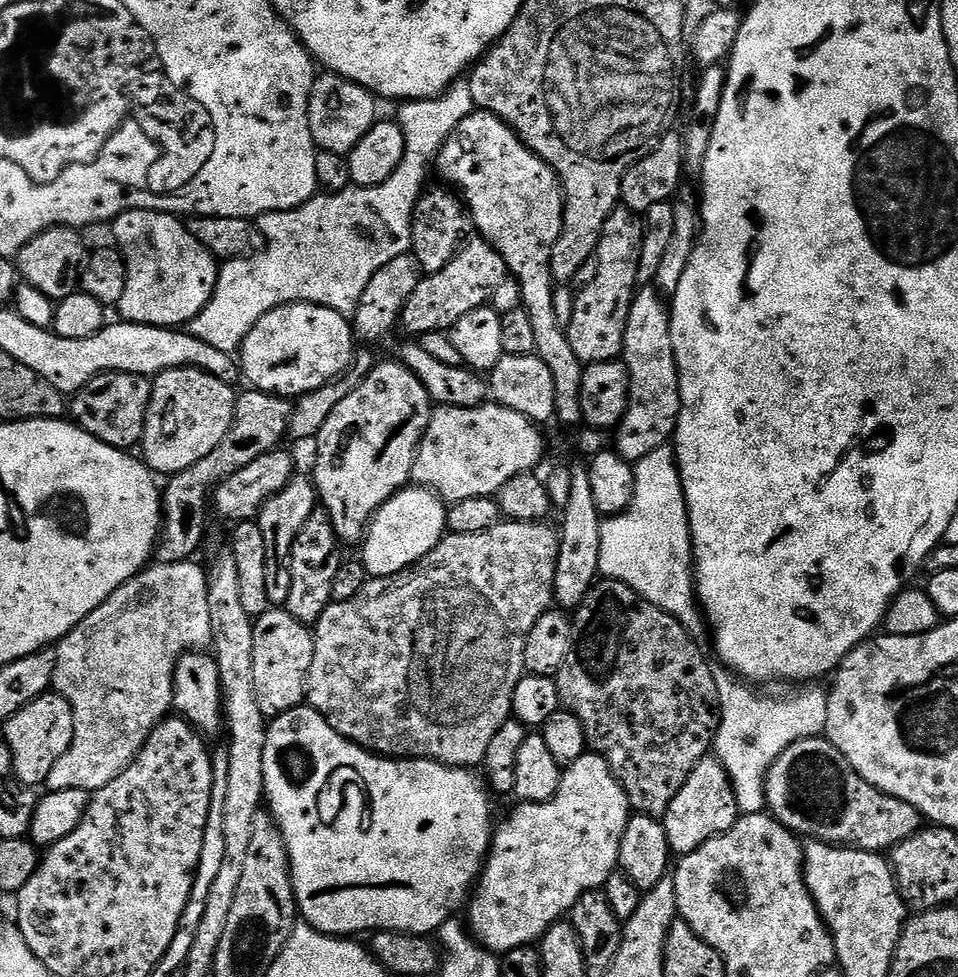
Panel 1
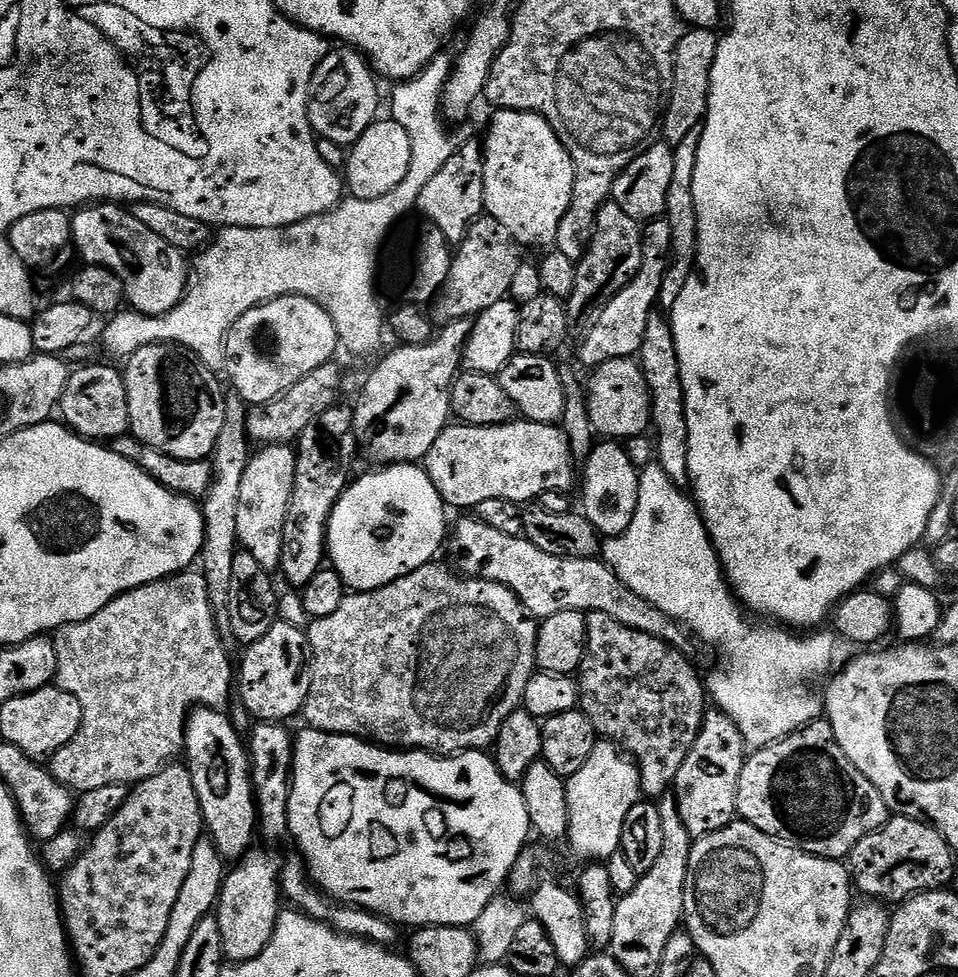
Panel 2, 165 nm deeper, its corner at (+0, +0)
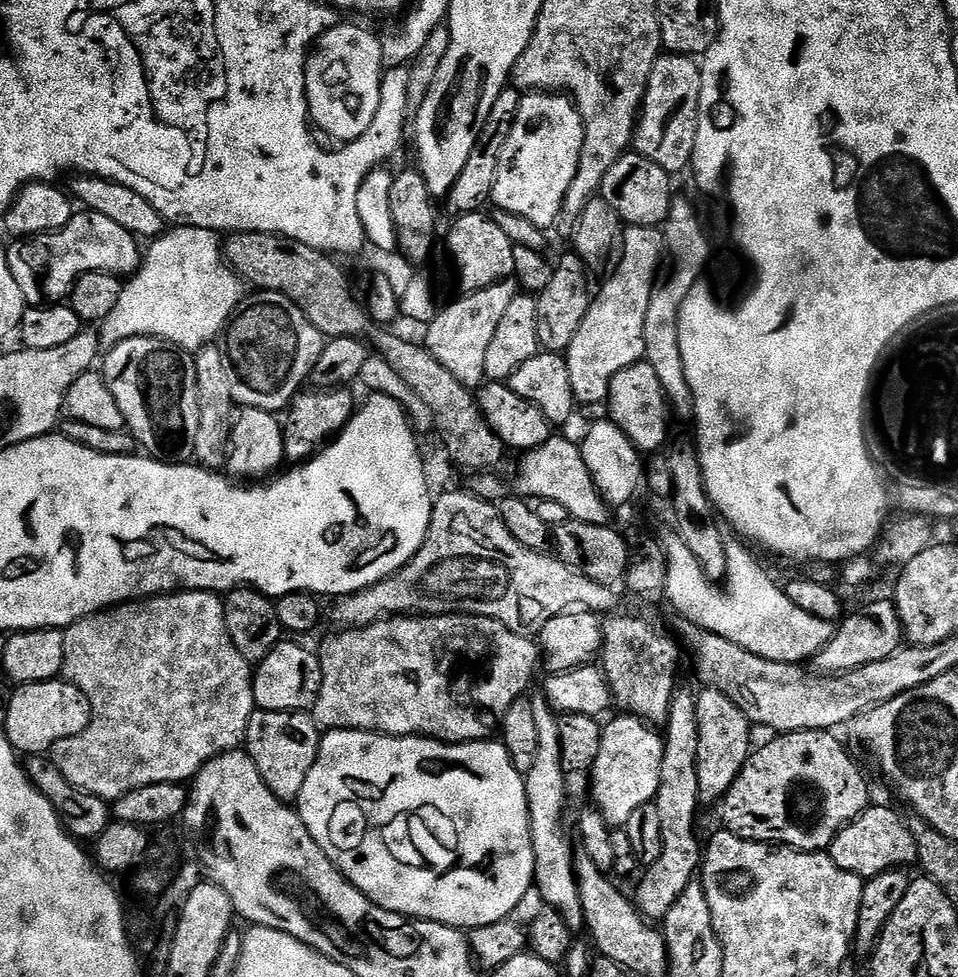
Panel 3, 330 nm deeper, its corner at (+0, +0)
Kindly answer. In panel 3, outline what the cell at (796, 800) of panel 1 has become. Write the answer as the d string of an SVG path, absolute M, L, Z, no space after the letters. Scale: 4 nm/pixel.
M831 731L785 732L772 739L776 740L770 741L769 744L762 745L761 748L759 745L759 747L749 755L748 761L744 764L744 769L738 774L738 778L732 783L728 793L724 795L723 801L719 805L719 808L721 807L720 812L724 815L723 827L727 829L727 831L733 832L738 838L757 840L759 844L795 848L798 852L824 852L834 842L834 838L837 834L843 830L850 821L861 816L861 814L870 807L870 800L868 800L868 784L864 781L864 776L860 773L859 766L852 761L851 754L844 749L843 742Z

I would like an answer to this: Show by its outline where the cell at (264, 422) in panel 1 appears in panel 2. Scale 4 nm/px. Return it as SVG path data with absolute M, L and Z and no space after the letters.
M329 362L318 366L318 370L310 370L306 378L294 382L290 390L286 390L277 400L265 404L253 404L248 408L246 430L249 441L257 445L265 444L292 444L299 441L302 430L318 418L318 414L326 414L326 410L337 407L340 396L340 387L344 384L344 372L336 365Z

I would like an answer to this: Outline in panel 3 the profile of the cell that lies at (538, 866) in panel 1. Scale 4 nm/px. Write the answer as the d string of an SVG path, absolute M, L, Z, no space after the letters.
M617 715L617 720L603 725L602 750L590 769L592 776L591 803L602 814L609 828L623 829L630 822L630 814L638 806L653 803L658 790L658 774L662 774L664 741L655 727L637 716Z

